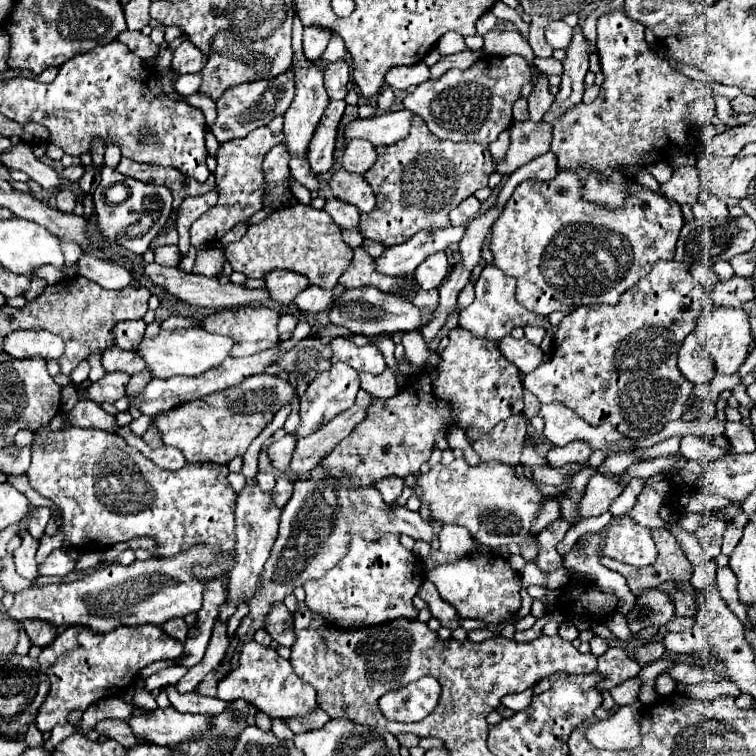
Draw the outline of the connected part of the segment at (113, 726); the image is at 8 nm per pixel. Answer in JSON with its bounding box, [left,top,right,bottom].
[94,719,138,749]

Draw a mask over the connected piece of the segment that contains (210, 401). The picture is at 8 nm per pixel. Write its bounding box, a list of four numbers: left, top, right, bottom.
[154,375,298,465]

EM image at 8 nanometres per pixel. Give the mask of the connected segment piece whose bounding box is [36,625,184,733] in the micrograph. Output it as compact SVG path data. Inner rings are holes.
M148 625L148 627L120 627L120 629L110 631L110 633L94 633L88 627L66 627L54 639L54 643L44 647L40 653L40 671L48 673L48 667L50 667L50 683L52 685L50 685L50 695L44 701L44 707L40 707L40 715L36 715L36 727L42 733L50 733L54 725L66 725L66 717L70 711L74 711L74 709L84 711L94 701L102 699L104 695L106 697L120 695L120 691L130 687L132 681L138 677L138 673L146 665L150 665L154 661L178 659L182 655L182 649L184 649L184 645L178 639L166 635L160 627L152 627L152 625Z

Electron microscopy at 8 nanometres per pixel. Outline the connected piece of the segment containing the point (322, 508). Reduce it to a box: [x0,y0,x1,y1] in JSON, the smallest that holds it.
[230,465,432,671]

